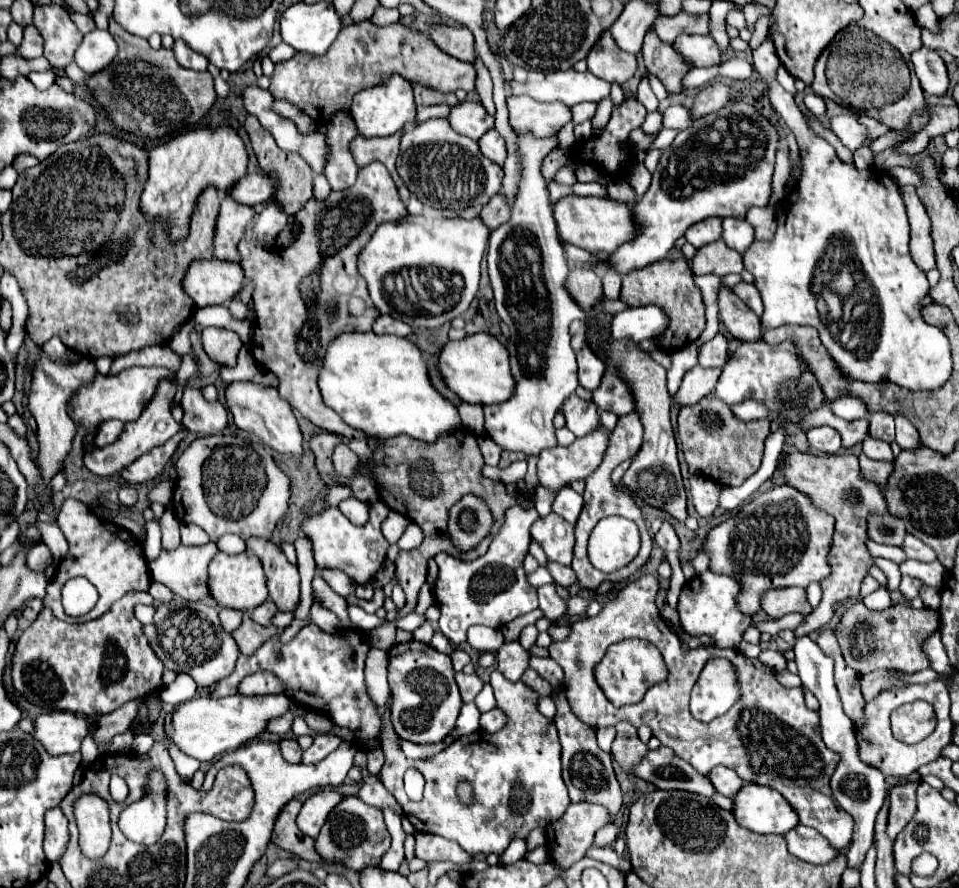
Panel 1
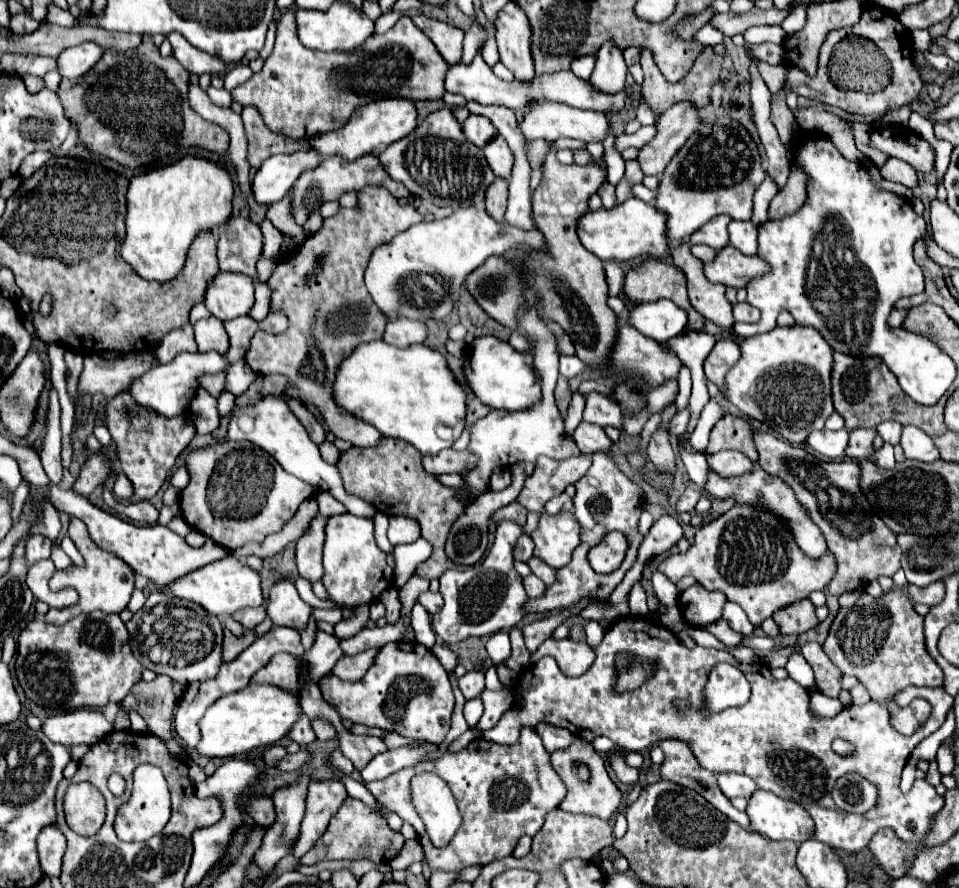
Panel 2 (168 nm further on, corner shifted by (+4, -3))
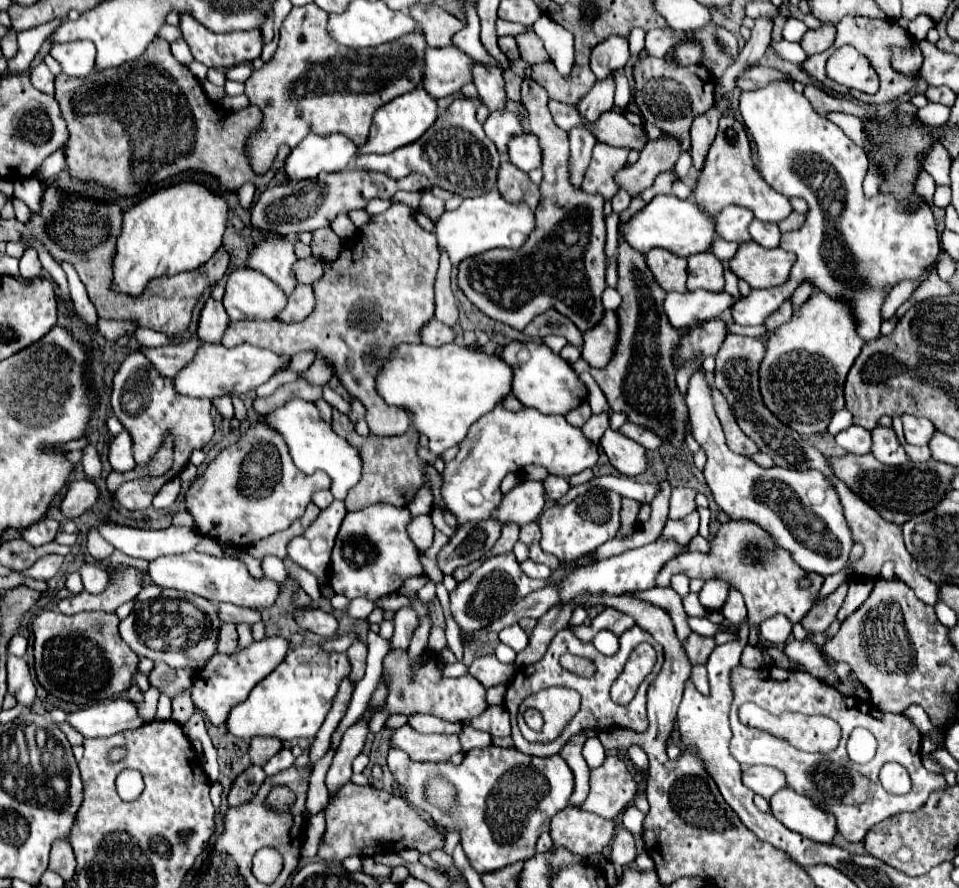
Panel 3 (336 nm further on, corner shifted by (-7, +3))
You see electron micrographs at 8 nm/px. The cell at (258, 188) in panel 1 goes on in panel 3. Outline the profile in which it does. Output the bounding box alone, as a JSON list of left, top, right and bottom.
[283,134,355,182]

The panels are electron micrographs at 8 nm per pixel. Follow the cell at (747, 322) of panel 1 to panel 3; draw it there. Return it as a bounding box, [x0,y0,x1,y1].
[687,252,725,292]

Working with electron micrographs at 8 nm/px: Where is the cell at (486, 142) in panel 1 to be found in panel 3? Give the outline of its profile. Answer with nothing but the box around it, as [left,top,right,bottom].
[507,134,541,172]

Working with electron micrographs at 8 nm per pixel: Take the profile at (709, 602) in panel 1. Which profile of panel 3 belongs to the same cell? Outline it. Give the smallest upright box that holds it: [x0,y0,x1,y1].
[699,580,729,610]

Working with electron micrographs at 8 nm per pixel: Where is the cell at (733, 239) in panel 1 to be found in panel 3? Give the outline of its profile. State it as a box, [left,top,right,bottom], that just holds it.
[749,220,781,248]

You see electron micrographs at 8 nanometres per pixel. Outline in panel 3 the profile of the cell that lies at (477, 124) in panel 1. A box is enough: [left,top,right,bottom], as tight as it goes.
[483,112,521,152]

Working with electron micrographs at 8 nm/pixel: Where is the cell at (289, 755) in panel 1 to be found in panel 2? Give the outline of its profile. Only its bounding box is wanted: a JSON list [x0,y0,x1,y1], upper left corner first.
[262,746,286,768]

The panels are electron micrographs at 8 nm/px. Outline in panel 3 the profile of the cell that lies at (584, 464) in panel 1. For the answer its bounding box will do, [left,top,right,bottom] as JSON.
[491,480,547,526]

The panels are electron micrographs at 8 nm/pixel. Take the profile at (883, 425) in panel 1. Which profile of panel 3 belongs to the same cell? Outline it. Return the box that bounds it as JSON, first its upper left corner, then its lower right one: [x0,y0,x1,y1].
[903,414,935,444]

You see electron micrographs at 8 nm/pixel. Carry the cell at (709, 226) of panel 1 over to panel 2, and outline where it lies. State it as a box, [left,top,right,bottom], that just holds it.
[690,216,730,248]

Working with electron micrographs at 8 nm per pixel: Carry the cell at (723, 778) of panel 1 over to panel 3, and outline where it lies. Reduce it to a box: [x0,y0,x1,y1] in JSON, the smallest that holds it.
[743,766,785,798]

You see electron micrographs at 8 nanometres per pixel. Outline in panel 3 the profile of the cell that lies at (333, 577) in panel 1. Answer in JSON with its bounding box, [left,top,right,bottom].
[287,500,347,578]

